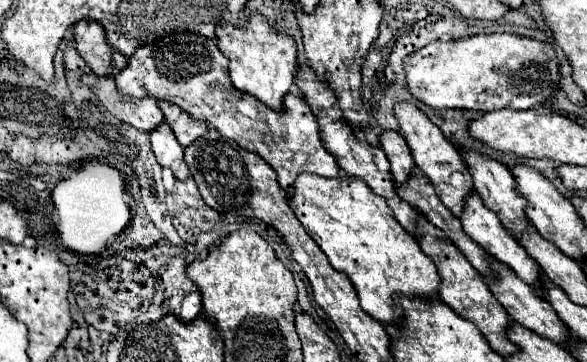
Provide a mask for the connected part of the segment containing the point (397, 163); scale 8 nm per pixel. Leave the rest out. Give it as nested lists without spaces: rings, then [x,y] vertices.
[[[386,131],[386,133],[382,133],[380,141],[382,141],[382,149],[392,165],[394,181],[398,185],[404,185],[404,181],[408,181],[408,173],[412,173],[412,169],[416,167],[404,137],[396,131]]]

